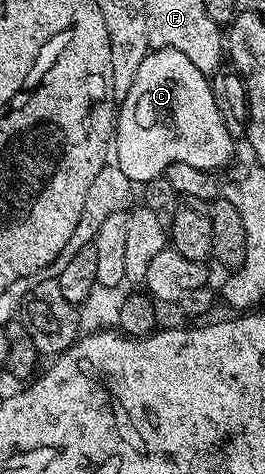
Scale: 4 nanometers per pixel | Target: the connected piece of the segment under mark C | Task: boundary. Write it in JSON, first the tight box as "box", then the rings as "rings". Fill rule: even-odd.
{"box":[113,47,236,185],"rings":[[[161,47],[148,51],[145,61],[141,61],[141,69],[137,69],[137,77],[133,77],[133,85],[129,85],[129,93],[117,107],[113,159],[121,173],[125,173],[125,177],[129,177],[135,185],[144,185],[162,176],[175,163],[193,165],[193,169],[215,173],[218,167],[230,161],[235,147],[236,140],[232,139],[229,129],[225,129],[221,109],[217,109],[217,101],[213,101],[210,78],[197,69],[185,53],[177,53],[177,49]]]}

